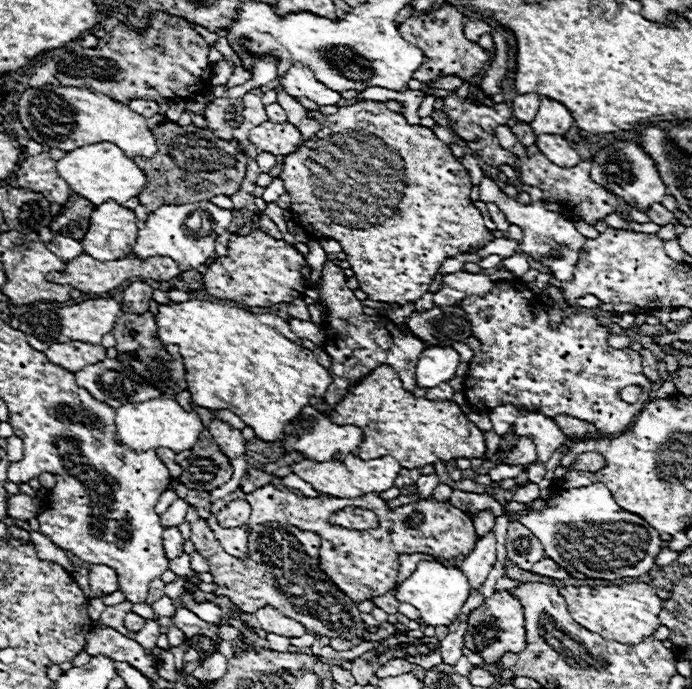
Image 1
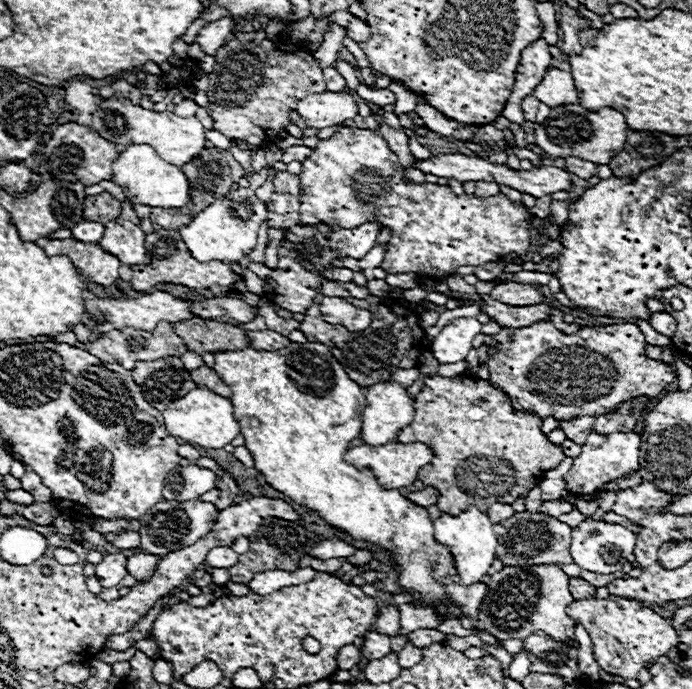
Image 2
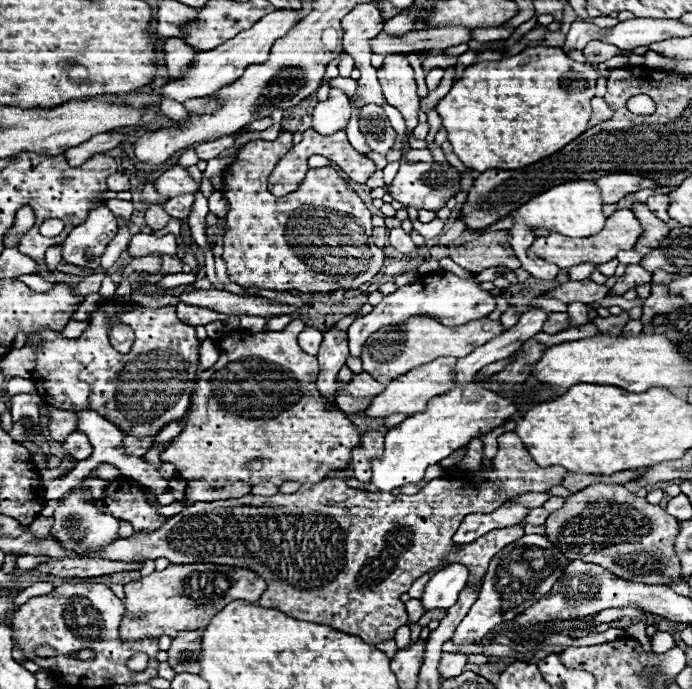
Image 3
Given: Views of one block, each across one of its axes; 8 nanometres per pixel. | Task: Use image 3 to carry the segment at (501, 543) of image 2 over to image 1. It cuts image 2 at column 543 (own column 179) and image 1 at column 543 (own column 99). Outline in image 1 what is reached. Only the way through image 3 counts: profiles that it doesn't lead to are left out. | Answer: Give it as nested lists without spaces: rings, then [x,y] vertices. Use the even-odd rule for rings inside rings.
[[[516,520],[508,524],[506,552],[508,558],[522,570],[530,570],[538,560],[544,558],[544,548],[540,540]]]

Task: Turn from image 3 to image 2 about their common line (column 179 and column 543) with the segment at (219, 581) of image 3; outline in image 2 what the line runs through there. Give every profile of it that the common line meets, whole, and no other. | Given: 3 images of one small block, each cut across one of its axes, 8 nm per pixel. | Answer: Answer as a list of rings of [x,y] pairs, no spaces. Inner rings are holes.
[[[540,564],[540,566],[506,566],[498,574],[492,574],[488,584],[488,592],[480,604],[478,620],[462,618],[462,626],[466,630],[484,630],[496,640],[526,640],[534,632],[544,632],[554,642],[568,642],[578,648],[578,640],[574,636],[574,620],[568,618],[566,606],[572,602],[568,576],[556,564]]]

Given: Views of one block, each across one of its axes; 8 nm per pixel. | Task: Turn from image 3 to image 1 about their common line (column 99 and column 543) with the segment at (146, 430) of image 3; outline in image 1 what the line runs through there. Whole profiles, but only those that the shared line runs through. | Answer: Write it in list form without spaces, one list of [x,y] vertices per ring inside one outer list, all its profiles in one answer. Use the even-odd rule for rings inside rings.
[[[500,280],[494,284],[490,294],[468,296],[460,300],[458,306],[468,314],[472,324],[470,330],[482,342],[482,350],[476,352],[474,358],[468,362],[470,370],[464,376],[464,390],[462,390],[468,404],[478,412],[492,410],[494,406],[514,398],[516,404],[522,404],[530,410],[538,410],[546,414],[548,418],[554,418],[558,414],[568,414],[578,420],[586,420],[594,424],[600,430],[600,434],[616,434],[616,432],[622,432],[634,420],[634,416],[642,410],[642,406],[650,400],[652,384],[642,372],[640,354],[632,348],[622,348],[622,350],[610,348],[606,344],[606,338],[610,336],[610,332],[598,324],[598,318],[594,314],[570,316],[570,318],[564,318],[564,323],[561,323],[558,328],[550,328],[548,314],[542,306],[542,300],[518,280]],[[480,308],[492,308],[492,316],[478,318]],[[630,384],[636,384],[642,388],[642,394],[636,404],[628,404],[618,396],[620,390]]]

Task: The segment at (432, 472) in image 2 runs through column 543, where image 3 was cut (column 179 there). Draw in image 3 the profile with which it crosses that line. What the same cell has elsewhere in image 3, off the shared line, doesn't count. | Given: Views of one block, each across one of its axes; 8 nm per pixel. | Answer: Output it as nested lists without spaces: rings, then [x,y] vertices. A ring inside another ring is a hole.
[[[292,320],[284,330],[272,332],[246,332],[236,330],[230,336],[218,340],[220,358],[218,362],[200,372],[200,378],[190,396],[190,408],[182,418],[182,432],[170,442],[168,448],[160,452],[162,462],[174,464],[178,476],[186,482],[204,480],[210,486],[224,486],[224,482],[248,482],[254,478],[254,472],[270,472],[274,478],[272,484],[282,486],[286,482],[320,482],[330,470],[346,468],[350,462],[350,450],[360,444],[360,434],[356,432],[354,424],[344,416],[342,410],[334,408],[328,410],[326,402],[322,400],[316,378],[318,378],[318,360],[316,356],[304,354],[296,342],[300,330],[300,320]]]

